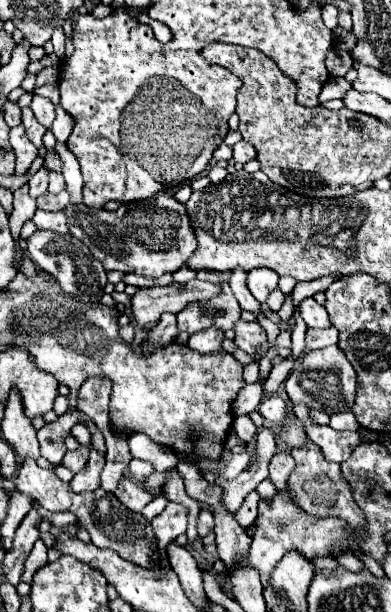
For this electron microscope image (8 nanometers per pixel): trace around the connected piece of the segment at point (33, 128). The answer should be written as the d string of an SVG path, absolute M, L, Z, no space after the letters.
M22 108L22 126L26 128L26 136L30 138L30 142L34 142L34 146L42 146L42 136L44 136L46 128L42 124L38 124L38 120L34 118L34 112L30 108Z

